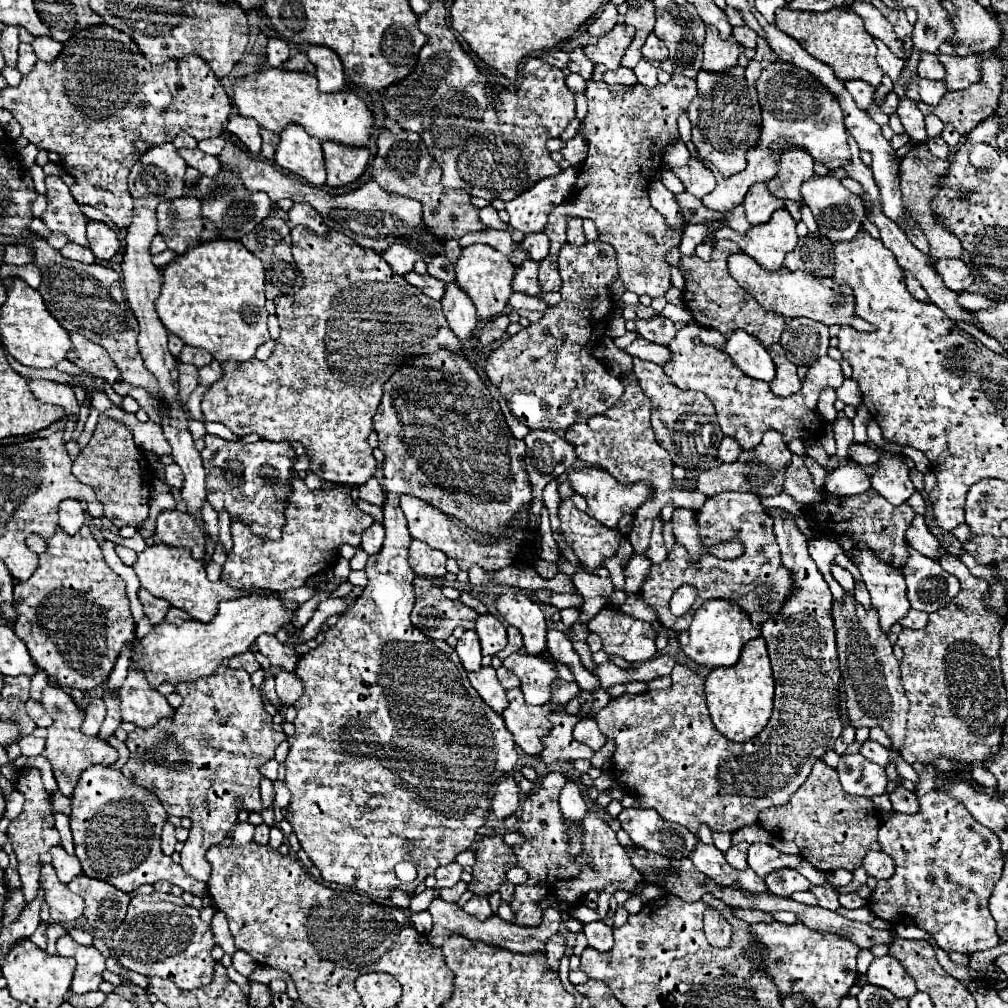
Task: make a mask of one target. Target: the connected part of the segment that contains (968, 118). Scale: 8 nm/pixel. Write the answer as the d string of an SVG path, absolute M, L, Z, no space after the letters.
M990 57L990 59L984 59L984 61L996 61L996 73L984 75L982 81L972 84L966 90L947 92L938 105L929 106L920 100L917 105L923 115L926 116L928 113L938 115L944 123L952 123L960 135L968 135L980 121L990 117L998 107L998 95L1000 95L1000 89L1002 89L1004 71L1002 71L1002 61L998 61L996 57Z

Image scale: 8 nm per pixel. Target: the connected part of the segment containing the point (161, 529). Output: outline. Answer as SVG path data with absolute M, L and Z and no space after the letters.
M178 509L162 511L156 519L154 539L158 543L168 543L176 547L188 547L196 559L204 557L206 539L196 519Z

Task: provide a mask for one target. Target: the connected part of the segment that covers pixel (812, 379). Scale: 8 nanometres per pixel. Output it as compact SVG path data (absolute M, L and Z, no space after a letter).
M688 321L688 325L680 329L678 335L672 339L672 343L668 345L672 351L672 361L664 367L664 371L670 375L678 389L702 391L712 401L724 435L736 437L742 449L754 449L762 441L762 433L766 433L768 429L780 431L786 437L786 443L790 443L792 437L800 437L804 441L820 437L826 423L816 411L816 403L824 387L836 389L844 383L838 361L830 359L828 355L820 357L808 369L808 375L798 393L786 398L778 397L768 389L766 381L746 377L746 373L742 373L742 369L738 369L734 361L730 361L730 357L726 357L726 353L722 353L720 349L708 345L694 345L696 327L698 325L694 321Z

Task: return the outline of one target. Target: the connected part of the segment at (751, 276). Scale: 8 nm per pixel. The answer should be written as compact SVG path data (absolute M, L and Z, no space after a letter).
M734 253L728 257L730 275L738 281L740 287L752 293L752 297L766 309L780 313L788 319L792 317L808 317L820 321L824 325L852 325L858 331L870 331L870 325L854 315L854 295L846 285L836 287L830 277L814 277L806 271L790 271L786 267L778 271L766 271L746 253Z

